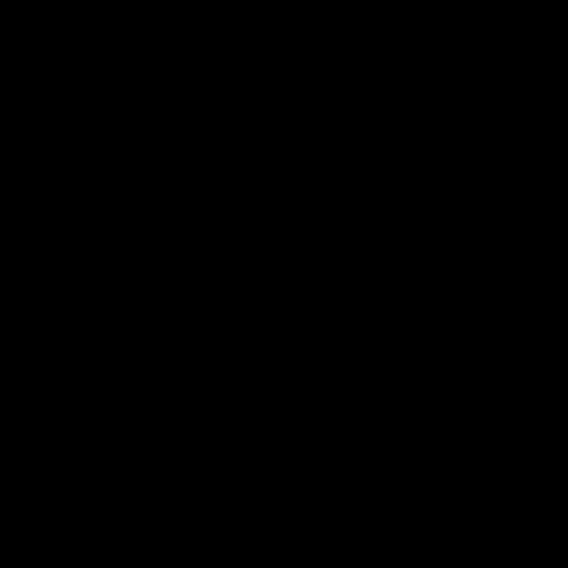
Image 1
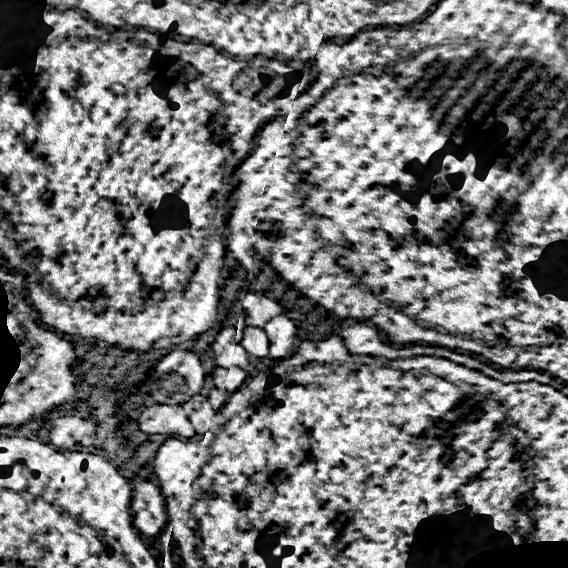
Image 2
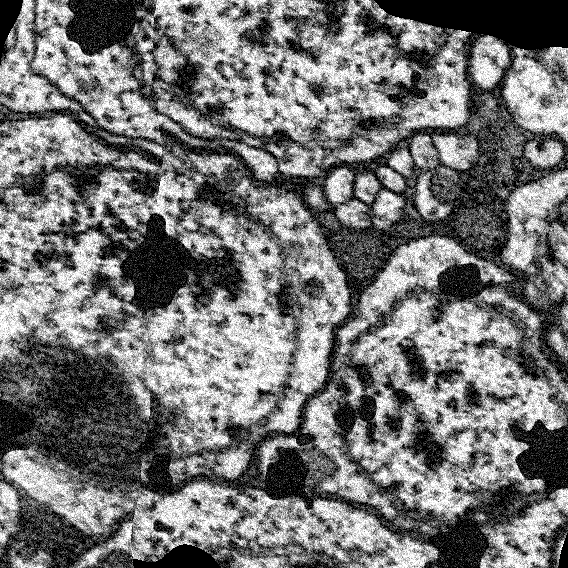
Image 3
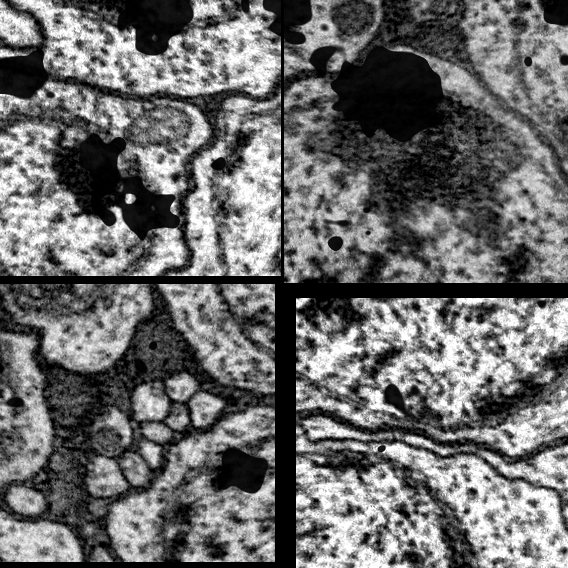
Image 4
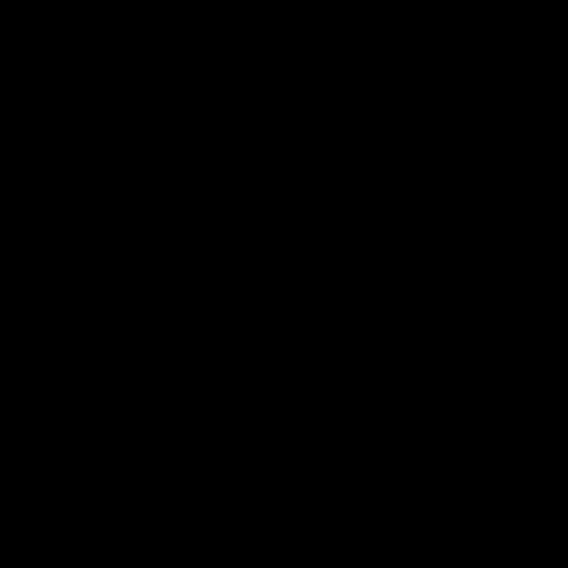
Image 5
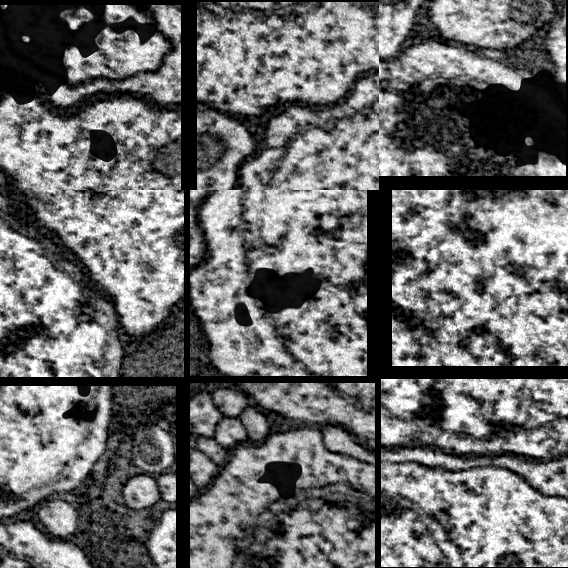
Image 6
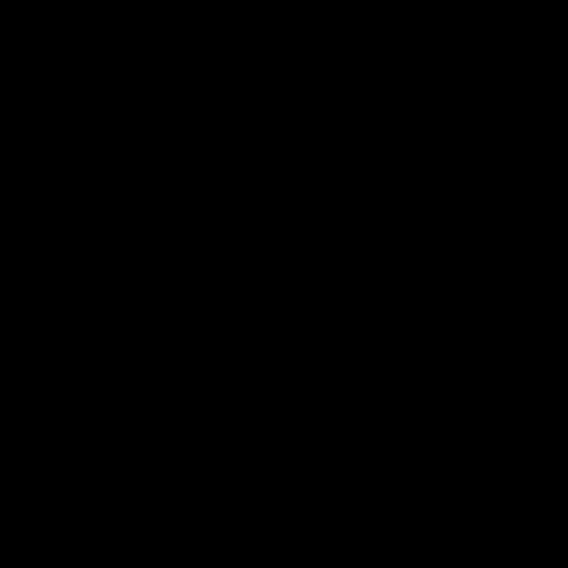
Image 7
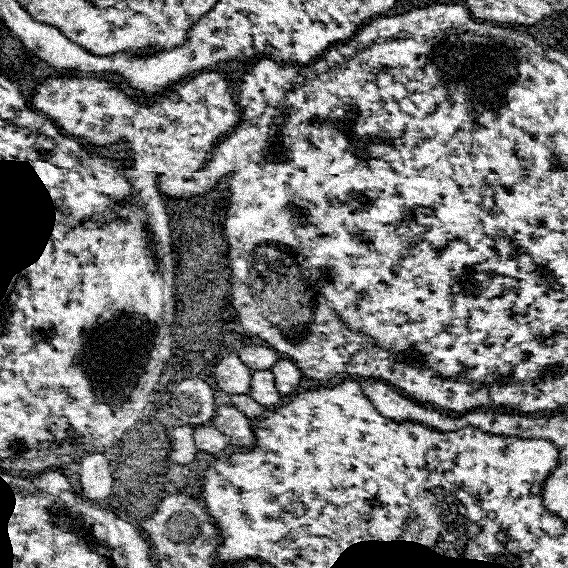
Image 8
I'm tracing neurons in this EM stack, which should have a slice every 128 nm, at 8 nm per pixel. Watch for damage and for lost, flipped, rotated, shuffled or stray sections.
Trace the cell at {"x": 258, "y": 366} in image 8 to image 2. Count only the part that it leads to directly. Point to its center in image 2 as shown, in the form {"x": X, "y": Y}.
{"x": 259, "y": 309}

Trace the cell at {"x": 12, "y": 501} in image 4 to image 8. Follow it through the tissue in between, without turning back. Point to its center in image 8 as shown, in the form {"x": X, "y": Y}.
{"x": 96, "y": 478}

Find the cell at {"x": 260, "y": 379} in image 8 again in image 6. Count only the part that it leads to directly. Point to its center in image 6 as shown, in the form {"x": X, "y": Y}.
{"x": 231, "y": 433}

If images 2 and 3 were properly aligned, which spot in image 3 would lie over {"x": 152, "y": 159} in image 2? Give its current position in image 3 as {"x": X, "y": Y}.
{"x": 403, "y": 411}

